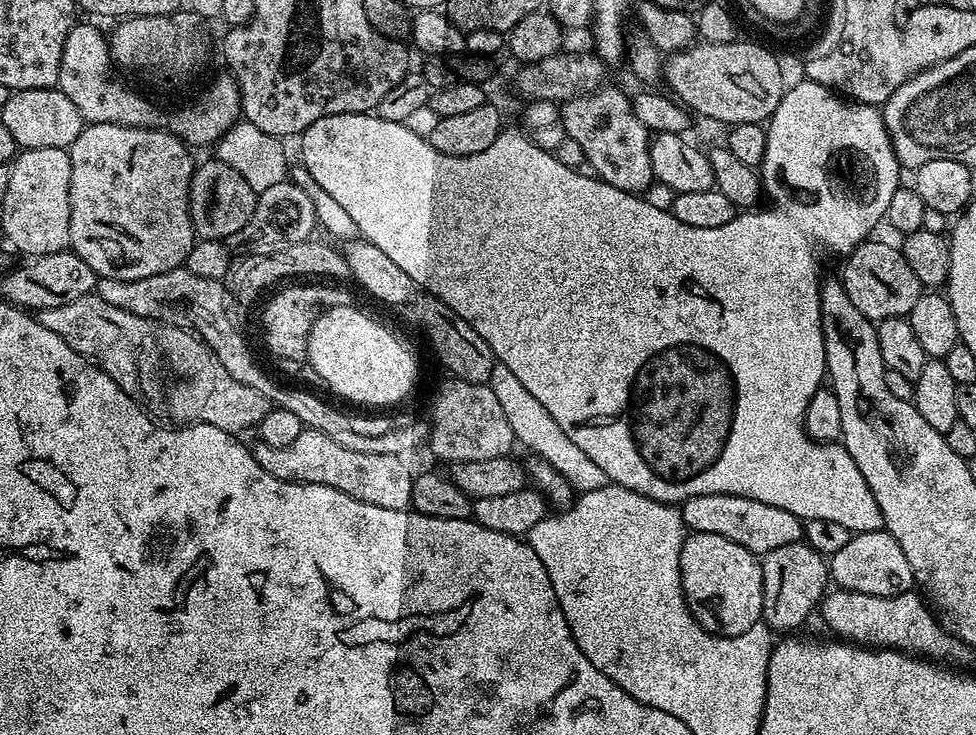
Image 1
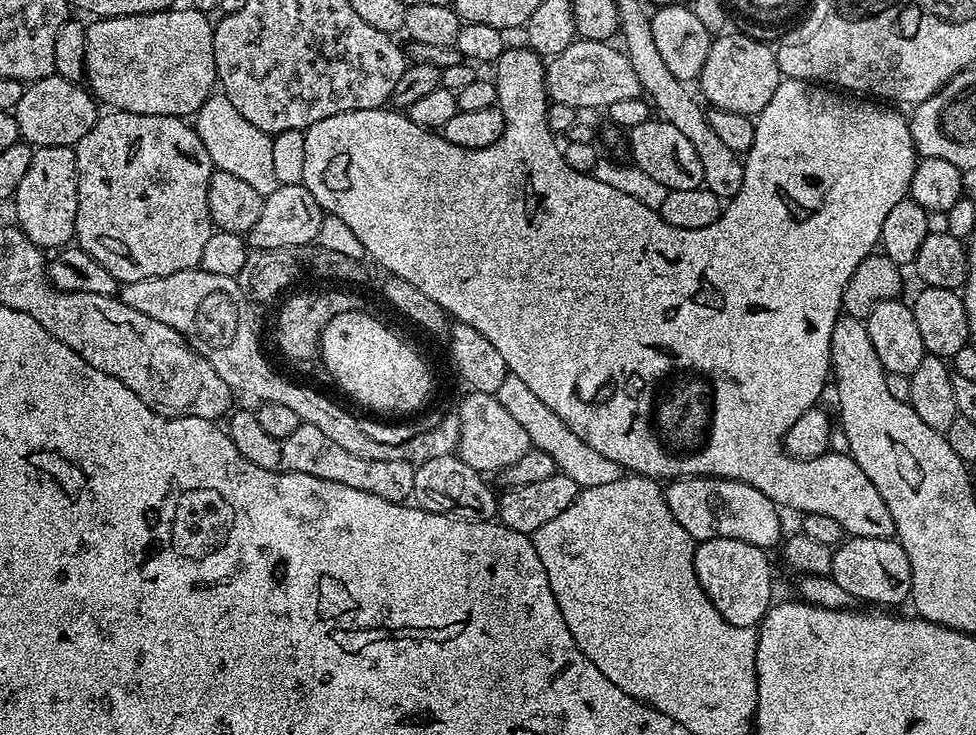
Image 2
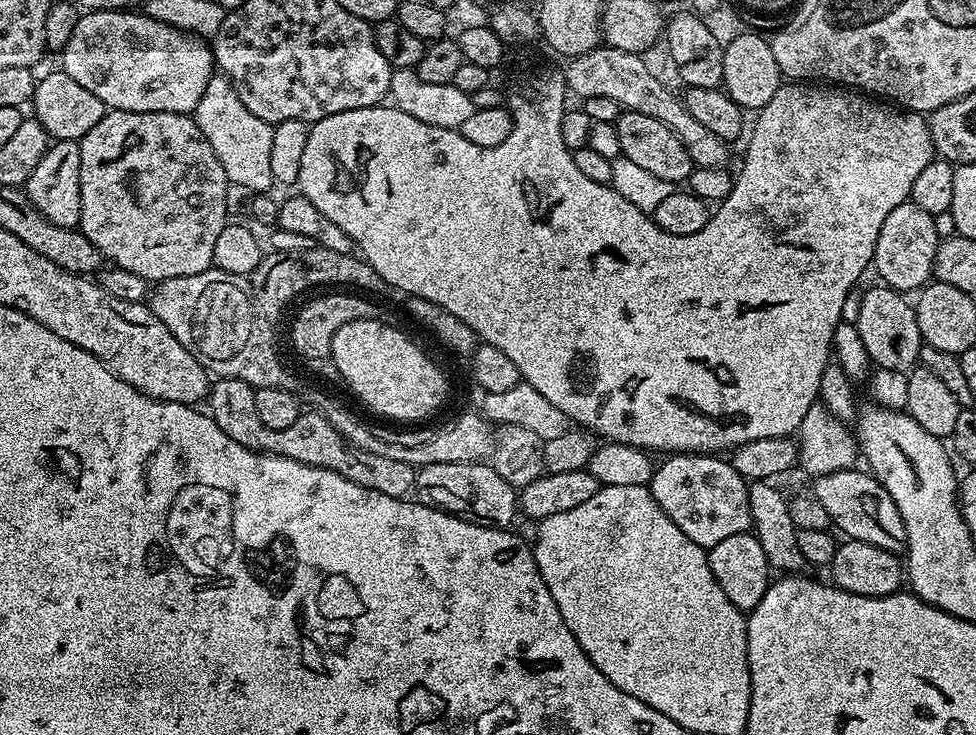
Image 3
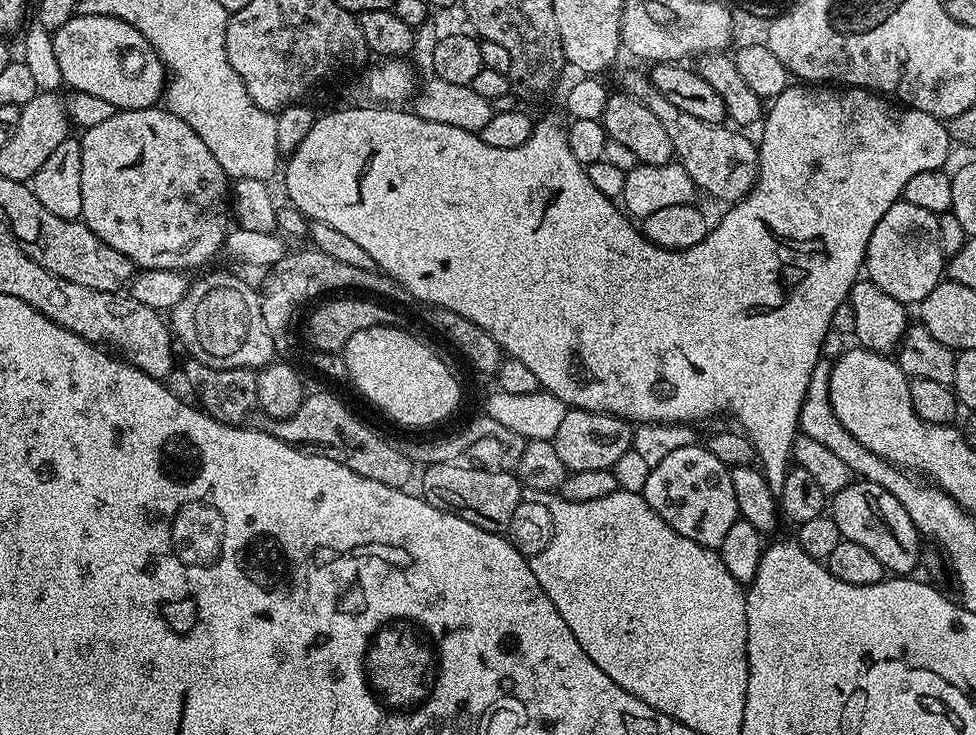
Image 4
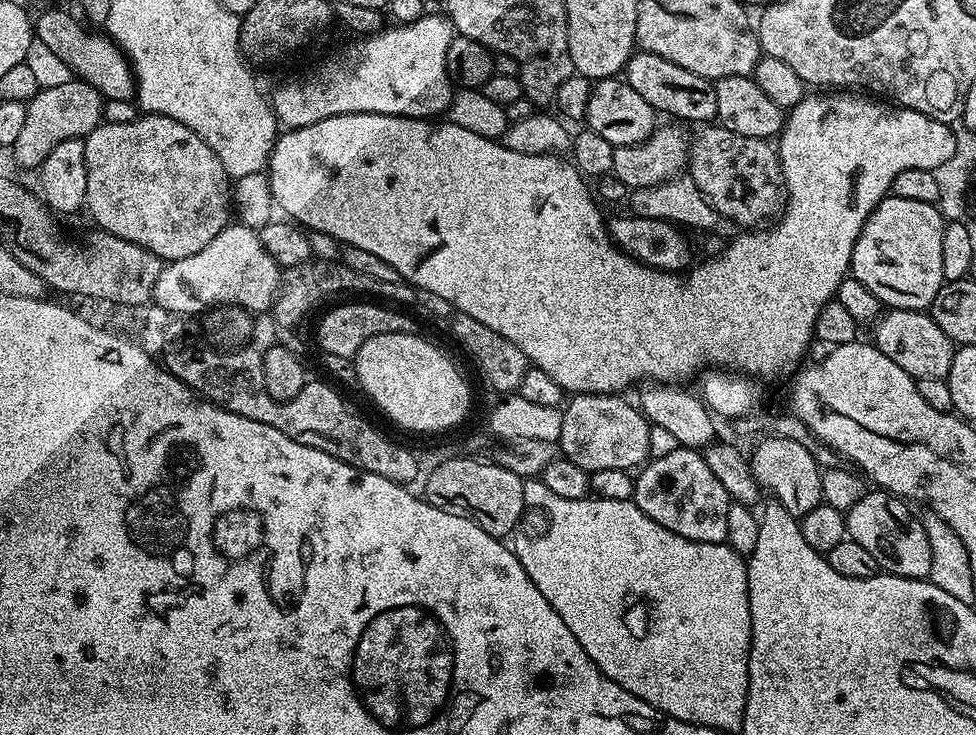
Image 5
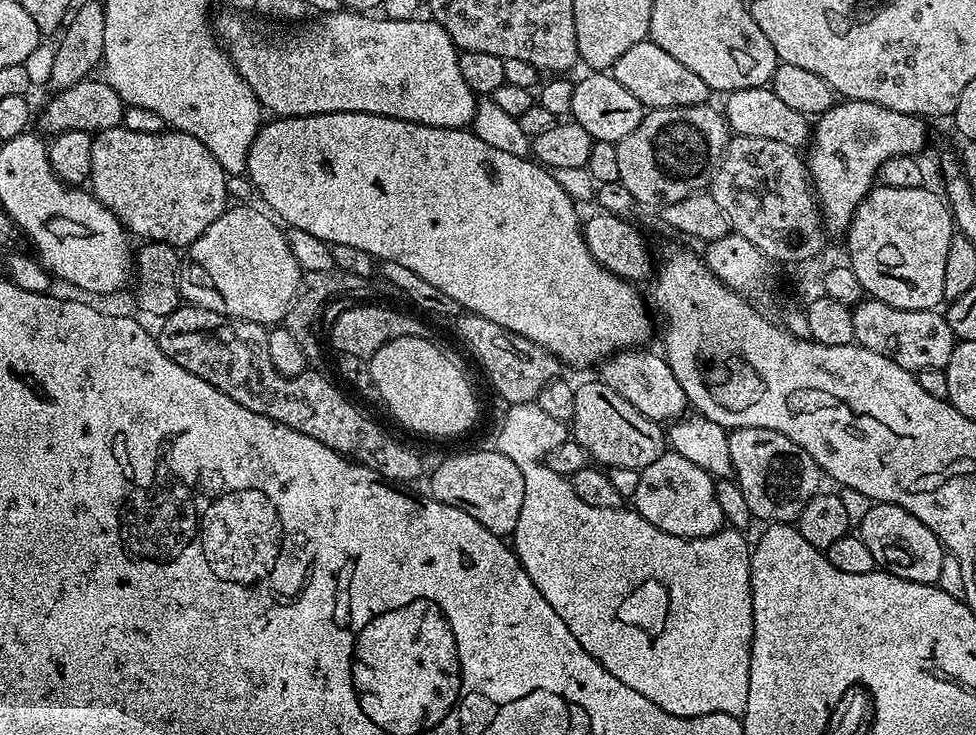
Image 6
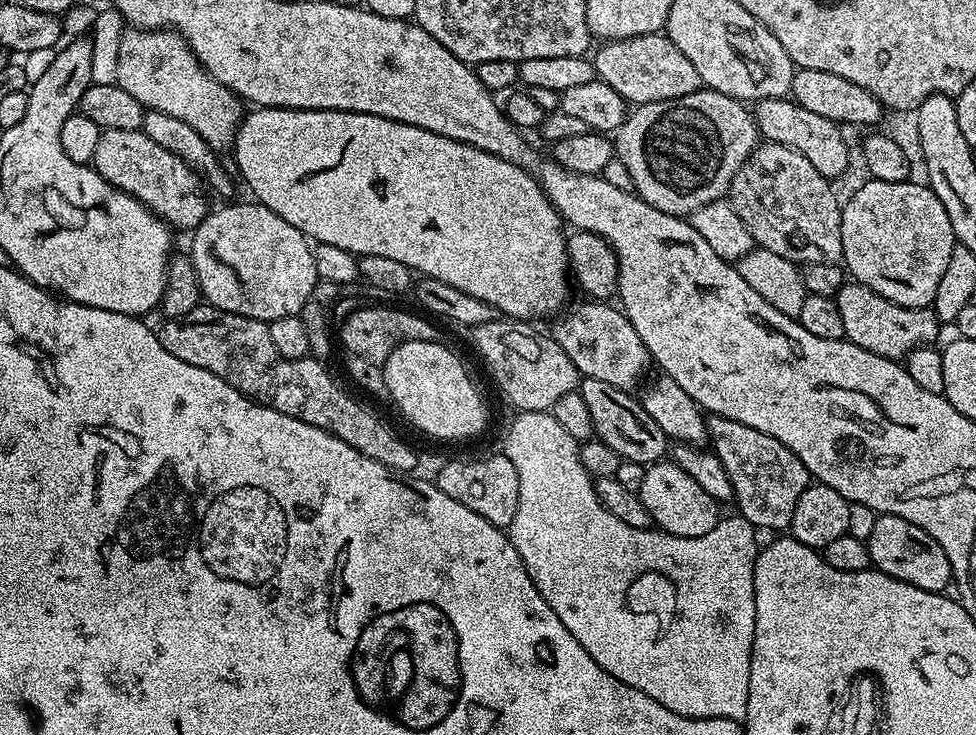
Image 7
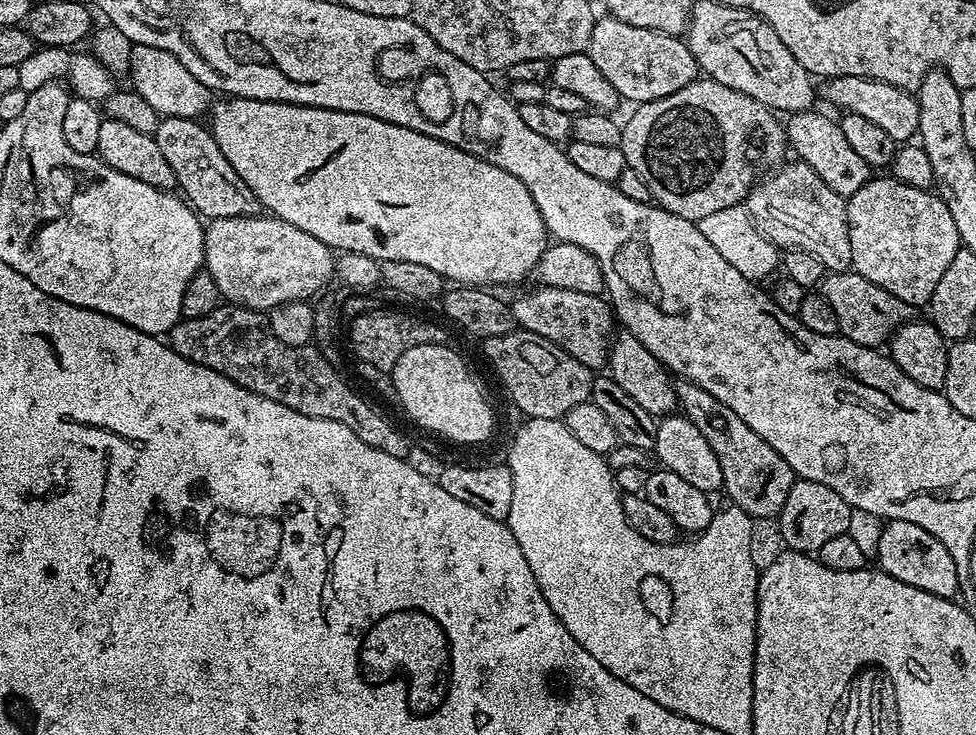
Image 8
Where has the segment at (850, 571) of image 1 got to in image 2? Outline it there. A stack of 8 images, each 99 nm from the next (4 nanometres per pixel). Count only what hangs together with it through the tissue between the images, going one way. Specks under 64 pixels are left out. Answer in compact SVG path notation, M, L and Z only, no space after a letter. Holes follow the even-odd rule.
M895 538L845 539L832 553L831 578L852 595L853 601L865 600L868 606L905 603L912 595L910 558L906 558L906 550Z

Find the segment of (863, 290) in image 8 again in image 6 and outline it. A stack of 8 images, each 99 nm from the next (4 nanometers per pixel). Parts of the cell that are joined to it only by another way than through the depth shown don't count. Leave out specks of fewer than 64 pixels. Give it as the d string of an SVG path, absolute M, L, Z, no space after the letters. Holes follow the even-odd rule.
M865 298L852 308L854 318L854 341L866 350L874 350L874 354L882 354L882 358L890 358L890 362L898 362L902 370L919 374L926 370L942 370L950 362L950 354L954 354L957 344L956 335L950 330L950 322L943 311L927 308L926 310L902 310L890 306L881 300Z

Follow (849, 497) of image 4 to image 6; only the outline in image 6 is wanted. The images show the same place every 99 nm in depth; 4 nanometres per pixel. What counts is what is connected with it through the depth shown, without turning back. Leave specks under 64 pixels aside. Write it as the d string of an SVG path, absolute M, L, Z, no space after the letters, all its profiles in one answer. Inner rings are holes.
M873 503L866 518L858 522L858 535L866 542L870 554L874 554L877 569L919 584L939 581L946 549L929 528L922 526L914 514L902 510L902 506Z

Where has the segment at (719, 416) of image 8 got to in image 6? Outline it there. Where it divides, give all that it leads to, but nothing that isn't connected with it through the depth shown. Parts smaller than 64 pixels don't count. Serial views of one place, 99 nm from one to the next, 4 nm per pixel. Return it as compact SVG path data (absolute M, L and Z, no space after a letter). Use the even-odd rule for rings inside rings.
M734 428L728 433L728 441L734 479L746 497L746 506L750 506L753 517L768 524L799 521L806 502L810 502L822 488L822 473L814 458L810 458L798 442L790 442L786 434L778 434L778 430Z

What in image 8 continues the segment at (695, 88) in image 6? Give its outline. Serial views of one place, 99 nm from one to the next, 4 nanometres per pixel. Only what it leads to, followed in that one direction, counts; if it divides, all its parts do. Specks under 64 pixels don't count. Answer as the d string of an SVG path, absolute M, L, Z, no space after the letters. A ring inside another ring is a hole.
M607 14L597 19L594 30L590 34L590 42L586 49L589 58L602 70L602 78L614 86L614 90L620 95L621 101L633 100L633 105L648 103L651 100L666 98L689 86L698 78L698 69L694 54L688 49L687 43L681 37L667 36L654 30L642 30L630 26L628 22L622 22L618 18Z

